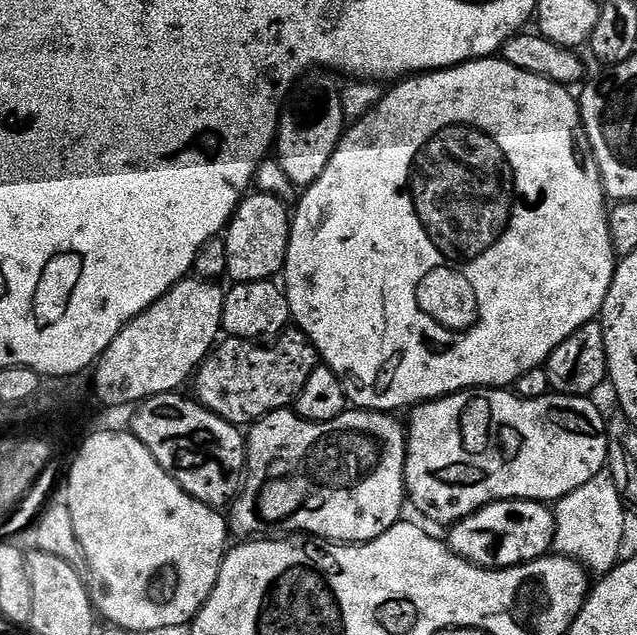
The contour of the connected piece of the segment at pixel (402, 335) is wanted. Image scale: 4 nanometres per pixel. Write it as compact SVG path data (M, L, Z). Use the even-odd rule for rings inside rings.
M492 56L477 58L474 62L465 62L461 66L452 66L446 70L428 72L422 76L411 76L398 84L392 85L388 90L391 91L384 98L382 95L374 103L370 112L364 114L361 120L352 125L355 126L352 130L350 127L344 133L338 148L333 152L333 156L325 168L325 172L321 172L318 180L302 191L301 197L294 207L296 210L293 210L291 239L287 249L287 264L283 267L281 278L282 281L287 281L285 293L291 305L291 317L294 325L311 339L311 343L319 352L320 359L343 381L348 403L360 410L399 412L395 410L405 409L404 411L406 411L408 408L418 406L421 402L429 402L433 398L443 398L447 394L457 394L476 388L507 388L518 382L520 376L525 372L543 366L552 352L566 338L573 336L573 332L577 332L585 323L596 321L600 317L603 301L607 299L607 293L615 275L617 251L612 242L609 204L606 191L603 188L602 177L585 170L582 166L582 160L579 159L578 152L575 151L575 133L579 130L579 122L581 126L581 114L579 118L579 106L575 103L575 98L571 95L572 91L568 87L560 86L557 82L542 78L540 74L525 72L521 68L503 61L502 57Z

